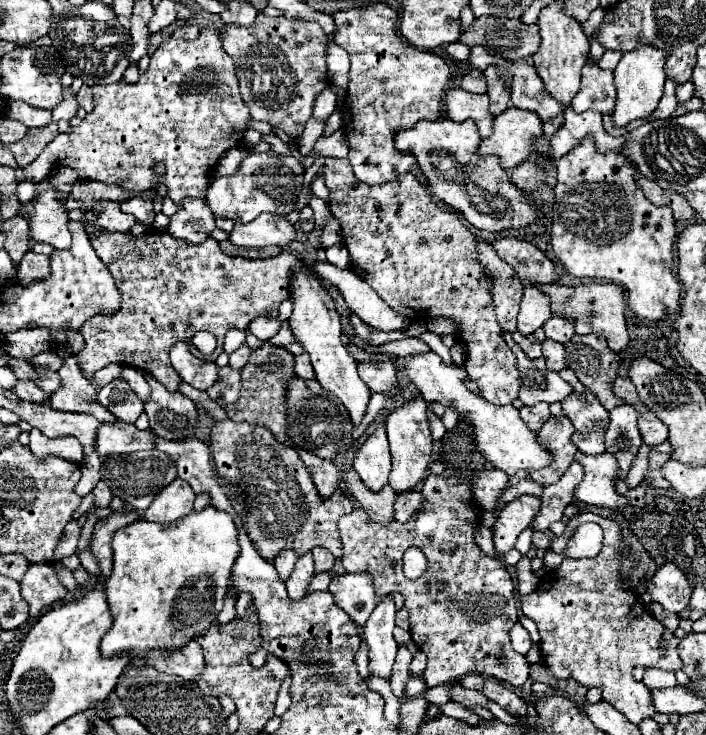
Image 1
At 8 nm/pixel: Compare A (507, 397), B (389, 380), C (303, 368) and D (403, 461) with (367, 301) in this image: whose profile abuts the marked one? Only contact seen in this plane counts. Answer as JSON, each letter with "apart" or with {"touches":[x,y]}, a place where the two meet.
{"A":{"touches":[379,295]},"B":"apart","C":"apart","D":"apart"}

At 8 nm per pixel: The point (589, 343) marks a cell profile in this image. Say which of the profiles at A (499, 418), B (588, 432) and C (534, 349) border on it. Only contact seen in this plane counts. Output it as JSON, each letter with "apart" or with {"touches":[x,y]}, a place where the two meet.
{"A":"apart","B":{"touches":[587,388]},"C":"apart"}

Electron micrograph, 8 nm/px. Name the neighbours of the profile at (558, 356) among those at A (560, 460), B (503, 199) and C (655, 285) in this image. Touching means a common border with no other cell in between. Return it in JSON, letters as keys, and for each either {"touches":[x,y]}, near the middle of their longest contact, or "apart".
{"A":"apart","B":"apart","C":"apart"}

